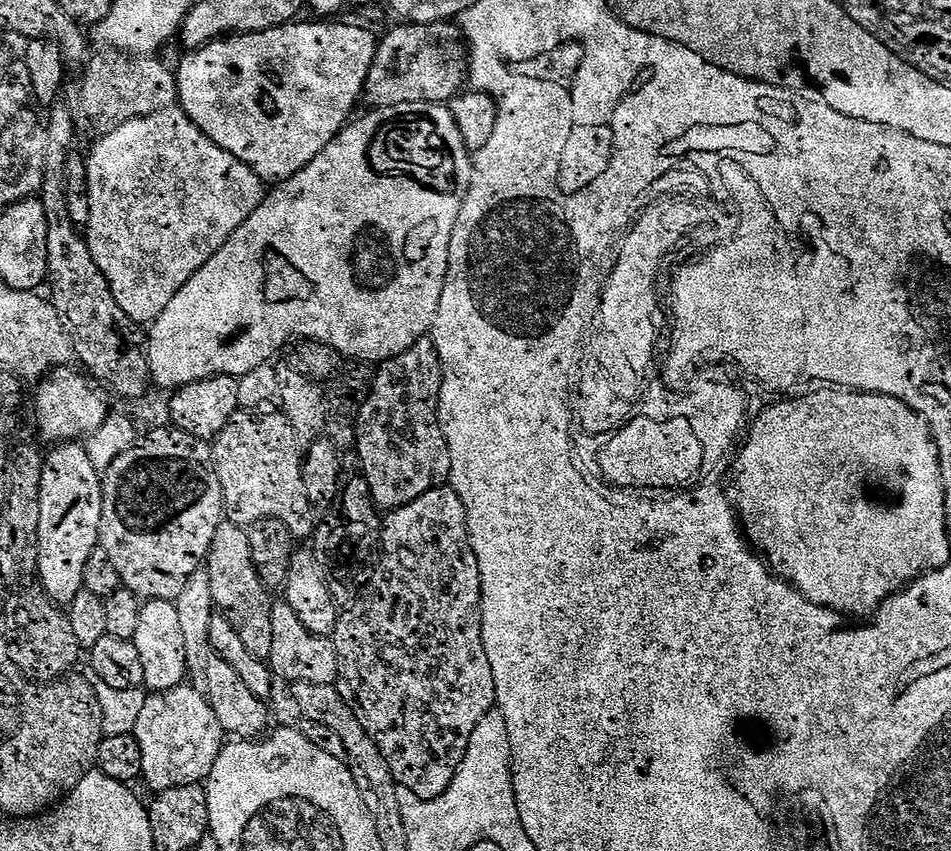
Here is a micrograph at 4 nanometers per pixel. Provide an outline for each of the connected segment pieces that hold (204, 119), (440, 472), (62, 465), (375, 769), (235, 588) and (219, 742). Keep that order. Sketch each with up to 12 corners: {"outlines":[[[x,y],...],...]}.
{"outlines":[[[283,24],[189,51],[178,104],[272,186],[353,119],[378,43]],[[431,338],[376,371],[355,455],[377,509],[445,485]],[[87,447],[43,461],[38,581],[67,606],[100,542],[104,486]],[[292,684],[304,720],[341,736],[364,800],[395,801],[386,758],[336,685]],[[218,525],[206,571],[219,615],[267,662],[274,600],[247,527]],[[199,687],[147,697],[135,738],[153,793],[207,781],[226,734]]]}

